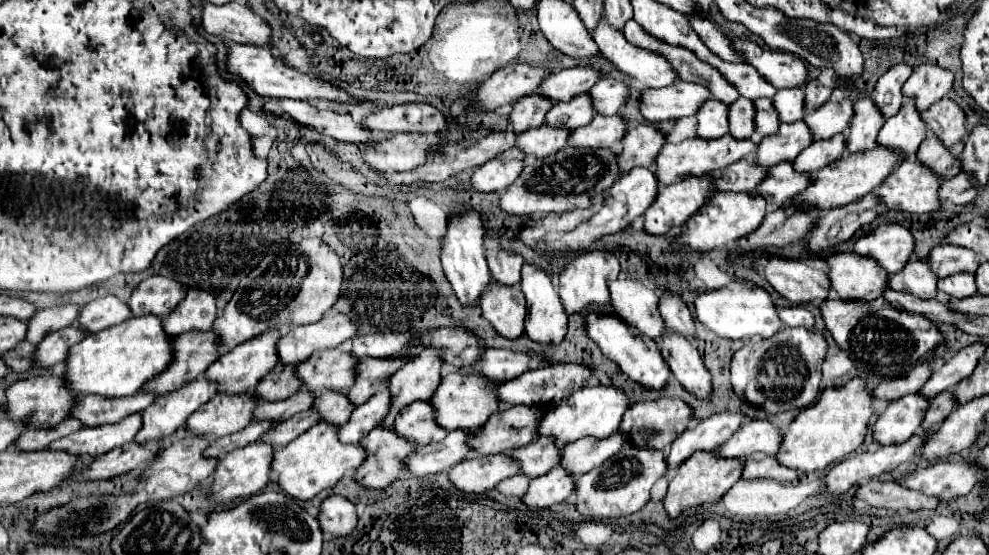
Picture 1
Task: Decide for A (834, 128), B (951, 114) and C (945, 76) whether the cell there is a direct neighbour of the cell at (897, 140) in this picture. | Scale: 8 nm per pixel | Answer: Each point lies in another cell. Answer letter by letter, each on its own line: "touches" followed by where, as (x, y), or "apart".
A: apart
B: touches (923, 122)
C: touches (914, 104)

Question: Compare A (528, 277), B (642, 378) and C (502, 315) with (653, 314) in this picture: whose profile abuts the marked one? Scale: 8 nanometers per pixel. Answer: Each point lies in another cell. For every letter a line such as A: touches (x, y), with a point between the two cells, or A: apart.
A: apart
B: touches (636, 329)
C: apart

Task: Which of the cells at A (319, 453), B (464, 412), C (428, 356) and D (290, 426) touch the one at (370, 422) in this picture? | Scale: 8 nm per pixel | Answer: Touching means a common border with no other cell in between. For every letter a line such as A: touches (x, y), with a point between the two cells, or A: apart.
A: touches (342, 442)
B: apart
C: touches (390, 403)
D: apart

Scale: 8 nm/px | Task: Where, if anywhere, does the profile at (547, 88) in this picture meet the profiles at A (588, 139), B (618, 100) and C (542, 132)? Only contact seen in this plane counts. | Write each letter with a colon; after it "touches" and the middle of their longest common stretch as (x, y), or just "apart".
A: apart
B: touches (593, 84)
C: apart

